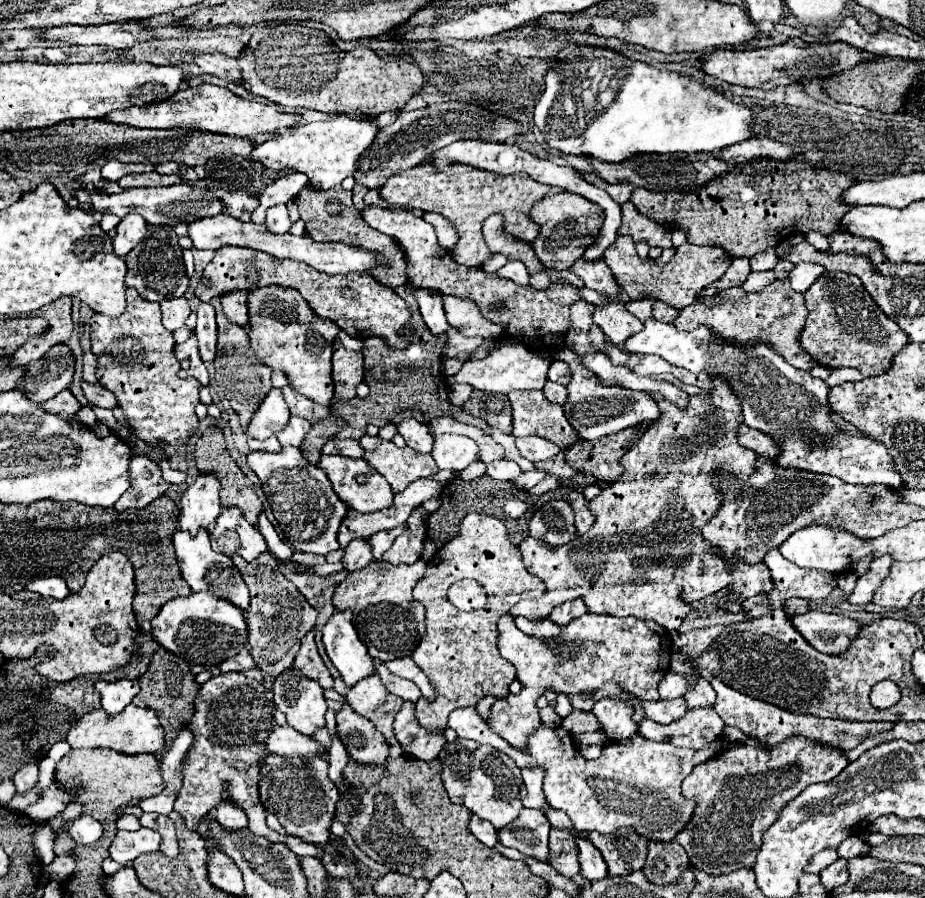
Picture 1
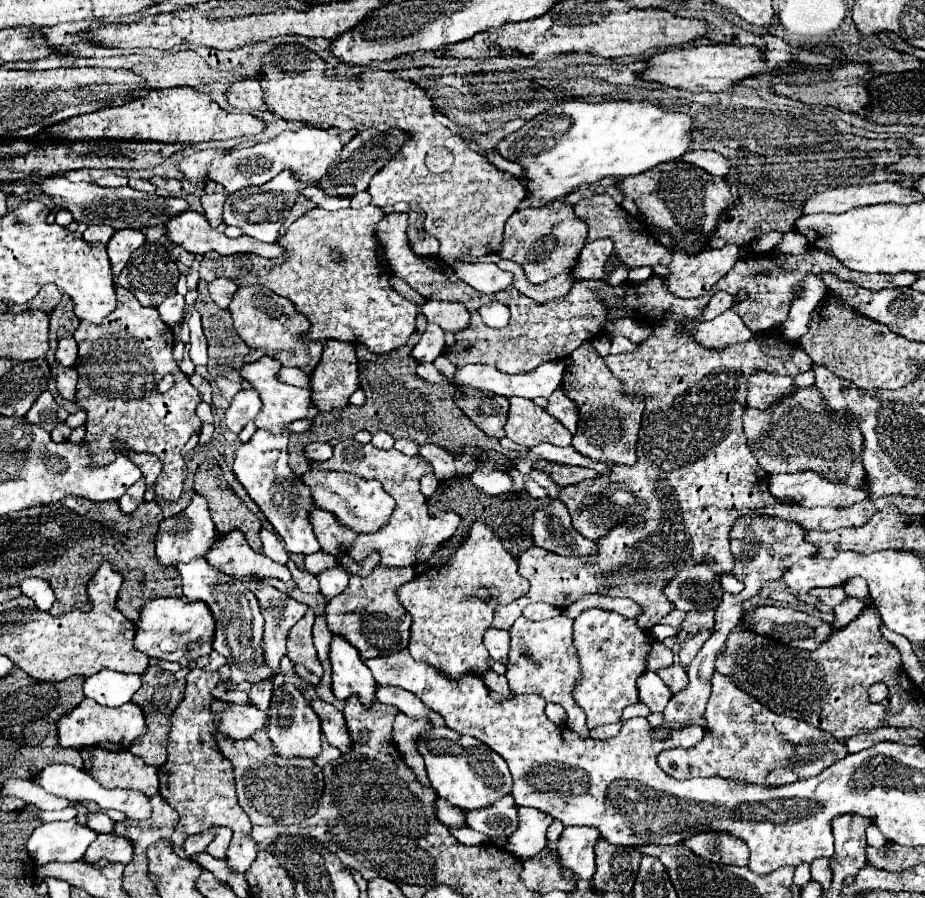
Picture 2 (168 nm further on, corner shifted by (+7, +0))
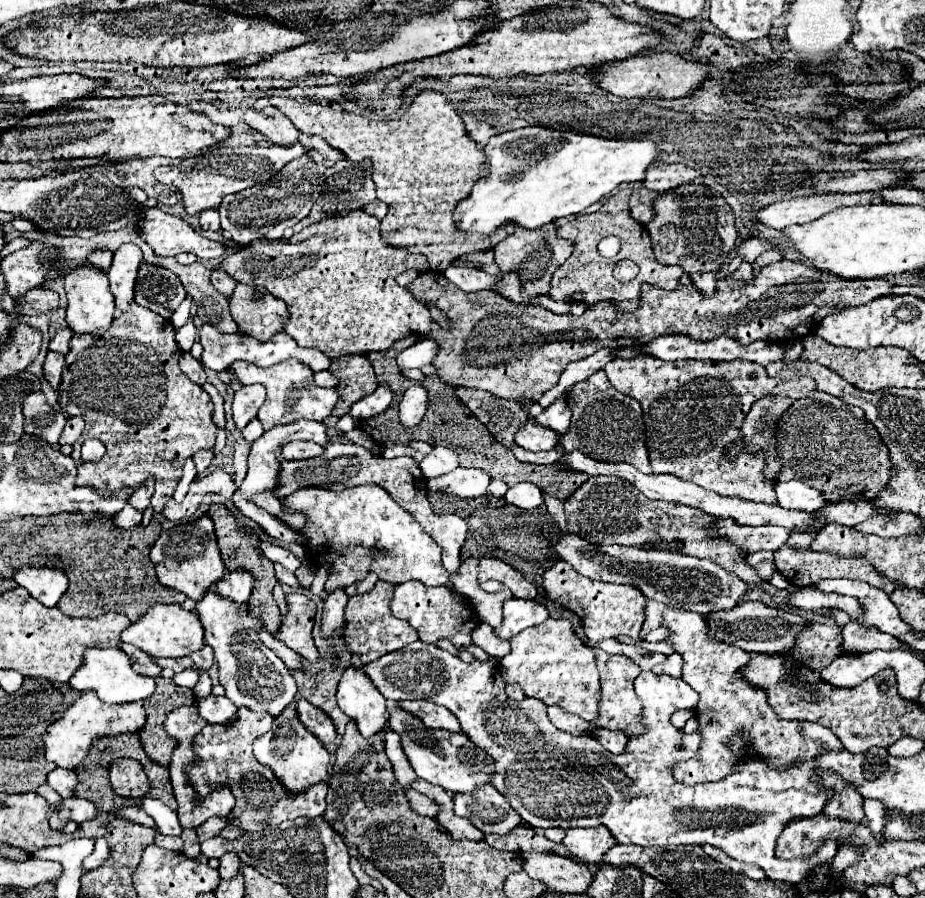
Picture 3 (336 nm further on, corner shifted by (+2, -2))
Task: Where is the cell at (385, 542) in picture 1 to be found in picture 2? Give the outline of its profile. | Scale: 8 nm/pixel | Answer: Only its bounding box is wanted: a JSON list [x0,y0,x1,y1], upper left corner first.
[345,553,379,577]

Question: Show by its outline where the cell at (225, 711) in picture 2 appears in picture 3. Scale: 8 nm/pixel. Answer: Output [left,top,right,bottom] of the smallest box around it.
[198,697,238,723]

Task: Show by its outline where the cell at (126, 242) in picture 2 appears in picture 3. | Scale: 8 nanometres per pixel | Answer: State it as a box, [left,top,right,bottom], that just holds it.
[108,243,142,311]

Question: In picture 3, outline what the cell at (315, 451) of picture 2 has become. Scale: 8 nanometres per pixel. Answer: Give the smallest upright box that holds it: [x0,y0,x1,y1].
[282,441,324,459]

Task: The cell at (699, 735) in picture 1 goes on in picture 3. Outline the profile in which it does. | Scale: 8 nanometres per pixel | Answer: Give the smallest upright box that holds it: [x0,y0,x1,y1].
[672,709,694,729]

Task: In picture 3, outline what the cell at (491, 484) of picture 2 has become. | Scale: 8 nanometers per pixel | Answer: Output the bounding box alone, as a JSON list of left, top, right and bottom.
[428,467,492,497]

